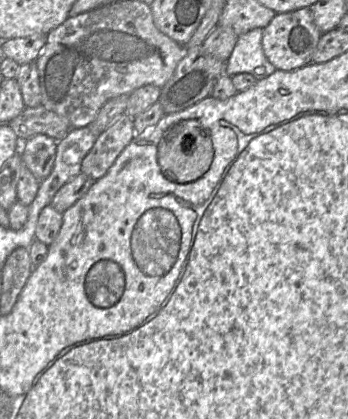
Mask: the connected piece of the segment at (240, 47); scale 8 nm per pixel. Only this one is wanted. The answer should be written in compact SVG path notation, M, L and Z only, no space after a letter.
M255 28L238 37L237 43L225 63L224 74L233 76L249 73L264 79L274 73L276 68L269 62L262 48L263 29Z

